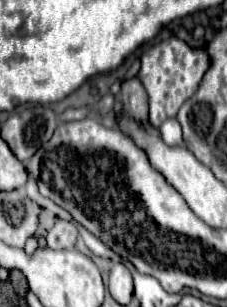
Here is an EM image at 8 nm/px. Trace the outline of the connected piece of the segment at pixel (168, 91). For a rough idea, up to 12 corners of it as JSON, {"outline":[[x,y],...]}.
{"outline":[[177,37],[141,55],[149,123],[165,119],[197,91],[207,49]]}

